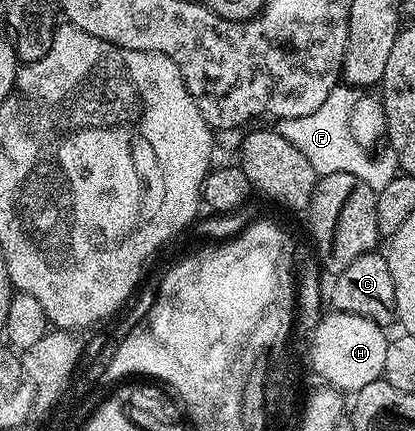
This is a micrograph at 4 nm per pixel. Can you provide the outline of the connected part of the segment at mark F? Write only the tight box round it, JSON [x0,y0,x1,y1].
[277,84,399,193]

